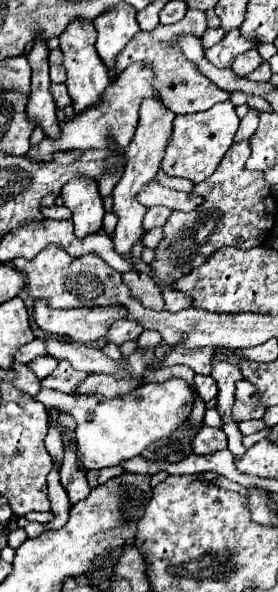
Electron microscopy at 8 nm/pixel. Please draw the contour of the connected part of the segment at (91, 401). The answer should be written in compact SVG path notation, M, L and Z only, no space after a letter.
M172 378L164 384L144 384L130 394L118 398L106 398L96 394L62 394L56 390L42 388L36 394L36 400L44 402L44 406L56 406L60 412L68 412L76 420L76 442L78 452L82 454L82 464L86 470L90 468L108 468L116 466L124 460L140 456L148 444L156 440L172 436L172 432L184 424L192 412L194 394L190 386Z

